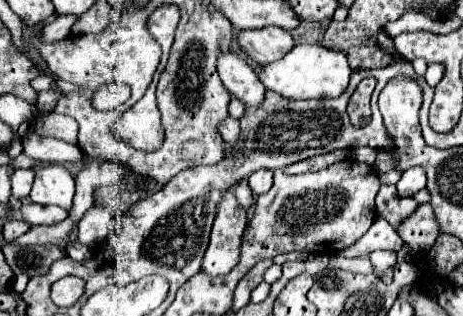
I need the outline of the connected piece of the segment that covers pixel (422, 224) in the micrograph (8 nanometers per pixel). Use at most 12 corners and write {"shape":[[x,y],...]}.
{"shape":[[423,203],[397,227],[415,253],[429,251],[441,231]]}

